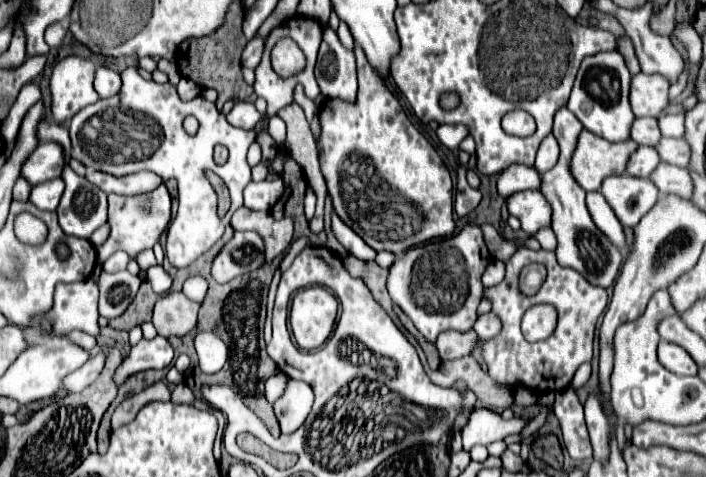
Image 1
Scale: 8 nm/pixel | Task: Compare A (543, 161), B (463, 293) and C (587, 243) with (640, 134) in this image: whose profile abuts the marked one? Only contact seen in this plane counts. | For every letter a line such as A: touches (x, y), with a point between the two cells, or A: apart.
A: apart
B: apart
C: apart

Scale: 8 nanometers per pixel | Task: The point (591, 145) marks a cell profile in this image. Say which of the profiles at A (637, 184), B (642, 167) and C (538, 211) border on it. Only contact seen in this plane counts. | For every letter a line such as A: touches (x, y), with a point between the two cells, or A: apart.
A: touches (609, 177)
B: touches (630, 158)
C: apart

